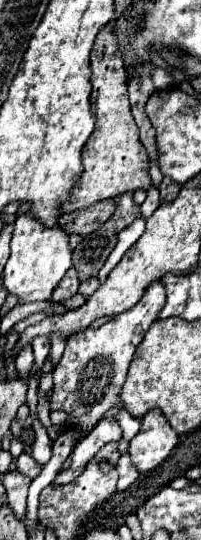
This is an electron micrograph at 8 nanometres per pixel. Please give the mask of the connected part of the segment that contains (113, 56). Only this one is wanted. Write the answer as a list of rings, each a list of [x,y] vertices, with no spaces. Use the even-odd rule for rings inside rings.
[[[108,24],[96,36],[90,56],[90,68],[92,68],[90,104],[96,116],[96,128],[82,150],[84,172],[78,180],[78,188],[72,188],[72,194],[64,204],[64,210],[88,208],[94,202],[116,198],[124,192],[146,190],[152,184],[148,174],[148,154],[138,138],[138,126],[130,114],[124,60],[120,60],[120,52],[116,52],[116,36],[112,36],[112,28],[108,28]]]

